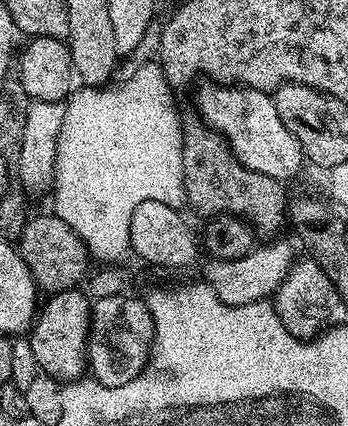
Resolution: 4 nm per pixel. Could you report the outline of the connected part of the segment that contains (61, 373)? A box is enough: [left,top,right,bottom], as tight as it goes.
[29,289,92,381]

